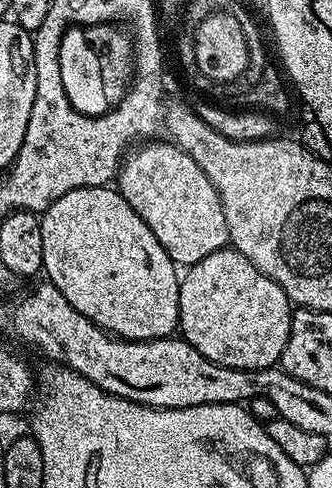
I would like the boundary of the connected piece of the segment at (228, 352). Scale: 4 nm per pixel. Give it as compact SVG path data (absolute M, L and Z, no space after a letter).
M230 246L217 250L213 254L209 254L209 258L199 258L198 262L190 265L190 267L182 273L179 281L178 331L181 333L182 339L188 340L198 352L205 354L205 358L209 358L221 366L240 368L246 372L255 372L259 368L276 367L276 365L282 361L283 351L285 350L285 342L289 338L292 311L293 305L291 301L287 299L287 291L277 282L273 282L273 278L269 278L265 274L261 274L261 270L257 270L257 266L253 266L253 262L249 262L249 258L245 258L240 252L235 251L235 249Z

